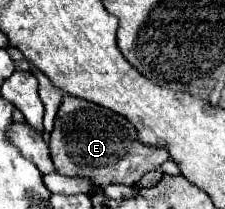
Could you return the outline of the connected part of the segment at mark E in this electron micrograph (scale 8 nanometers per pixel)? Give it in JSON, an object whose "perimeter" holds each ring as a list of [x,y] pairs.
{"perimeter":[[[63,96],[49,148],[59,174],[87,178],[95,184],[95,190],[103,190],[109,184],[133,186],[145,172],[157,170],[169,158],[165,148],[141,144],[135,126],[125,116],[77,96]]]}

